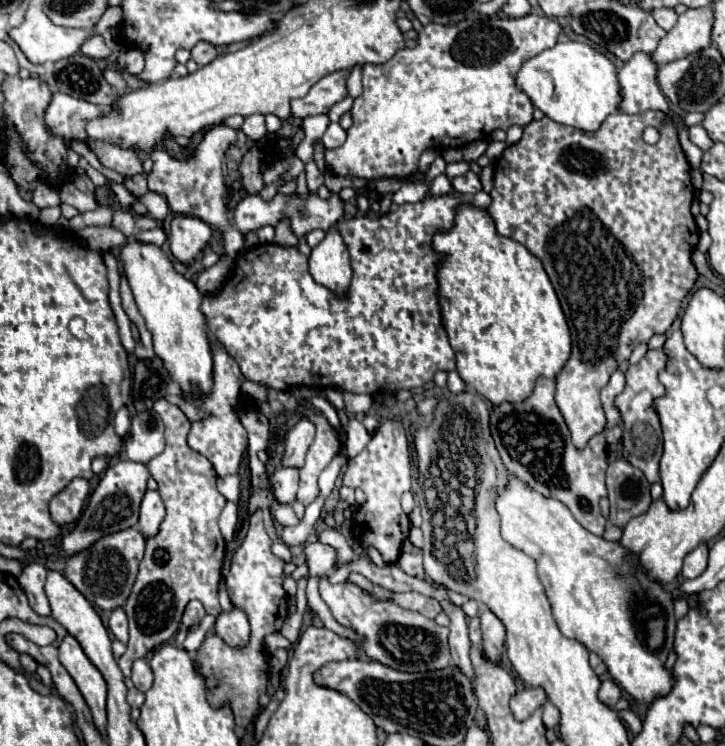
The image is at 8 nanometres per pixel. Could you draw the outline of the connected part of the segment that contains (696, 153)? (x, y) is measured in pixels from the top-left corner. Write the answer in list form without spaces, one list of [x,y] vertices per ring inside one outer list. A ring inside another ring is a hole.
[[[682,128],[682,130],[680,130],[680,144],[682,144],[682,150],[684,150],[688,162],[690,162],[694,168],[698,168],[698,166],[700,166],[700,160],[702,160],[702,150],[696,148],[696,146],[688,140],[686,130],[688,130],[688,128]]]

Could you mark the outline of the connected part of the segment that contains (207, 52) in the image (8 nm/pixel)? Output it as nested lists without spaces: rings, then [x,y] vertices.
[[[198,42],[198,44],[192,48],[192,58],[194,58],[194,62],[196,62],[200,68],[206,66],[208,62],[212,62],[216,56],[218,56],[218,50],[216,50],[216,46],[210,44],[210,42]]]

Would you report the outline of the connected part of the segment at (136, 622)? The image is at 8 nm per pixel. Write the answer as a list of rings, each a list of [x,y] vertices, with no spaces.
[[[164,398],[154,404],[154,410],[166,428],[166,448],[148,462],[148,470],[158,482],[166,516],[158,534],[146,538],[146,552],[140,562],[140,572],[124,604],[130,622],[130,640],[124,654],[128,660],[120,664],[126,666],[138,658],[144,658],[150,650],[178,632],[182,612],[190,600],[200,600],[208,614],[220,614],[218,582],[222,576],[220,570],[226,542],[218,528],[218,516],[226,504],[226,498],[216,490],[216,472],[212,462],[208,462],[202,454],[196,454],[186,442],[190,430],[186,414]]]

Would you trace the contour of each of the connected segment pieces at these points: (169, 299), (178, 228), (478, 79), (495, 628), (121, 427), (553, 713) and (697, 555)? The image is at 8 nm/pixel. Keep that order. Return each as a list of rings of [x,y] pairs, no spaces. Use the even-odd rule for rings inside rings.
[[[134,238],[120,248],[120,262],[132,288],[138,312],[146,320],[146,326],[152,334],[154,352],[164,360],[172,380],[176,380],[184,392],[210,392],[212,354],[204,314],[200,312],[202,296],[194,282],[188,282],[180,272],[176,272],[162,248]]]
[[[174,216],[170,224],[170,250],[172,256],[184,264],[192,264],[196,254],[208,244],[212,230],[206,222],[192,216]]]
[[[526,14],[522,18],[462,20],[452,26],[430,24],[430,30],[422,30],[418,34],[416,48],[396,52],[386,64],[364,66],[364,92],[354,98],[352,106],[354,124],[348,128],[346,142],[342,146],[324,148],[324,162],[338,176],[358,176],[366,180],[404,176],[418,170],[418,158],[426,148],[464,148],[472,140],[488,138],[498,128],[508,130],[514,124],[530,124],[534,106],[528,96],[516,88],[516,72],[528,58],[552,48],[560,36],[562,28],[558,22],[536,14]]]
[[[488,608],[480,610],[480,624],[482,624],[484,656],[488,656],[490,660],[500,660],[500,654],[502,654],[502,648],[504,648],[504,636],[506,636],[504,624]]]
[[[122,408],[122,410],[116,414],[114,426],[116,426],[116,434],[118,434],[118,436],[126,436],[126,434],[128,434],[130,418],[128,418],[128,410],[126,410],[126,408]]]
[[[546,702],[546,704],[544,704],[542,722],[544,722],[544,726],[546,726],[546,728],[556,728],[556,726],[558,726],[558,710],[556,710],[550,702]]]
[[[702,542],[700,546],[696,546],[696,550],[692,550],[686,558],[684,558],[684,568],[682,568],[682,576],[684,578],[696,578],[700,576],[708,566],[708,544]]]

